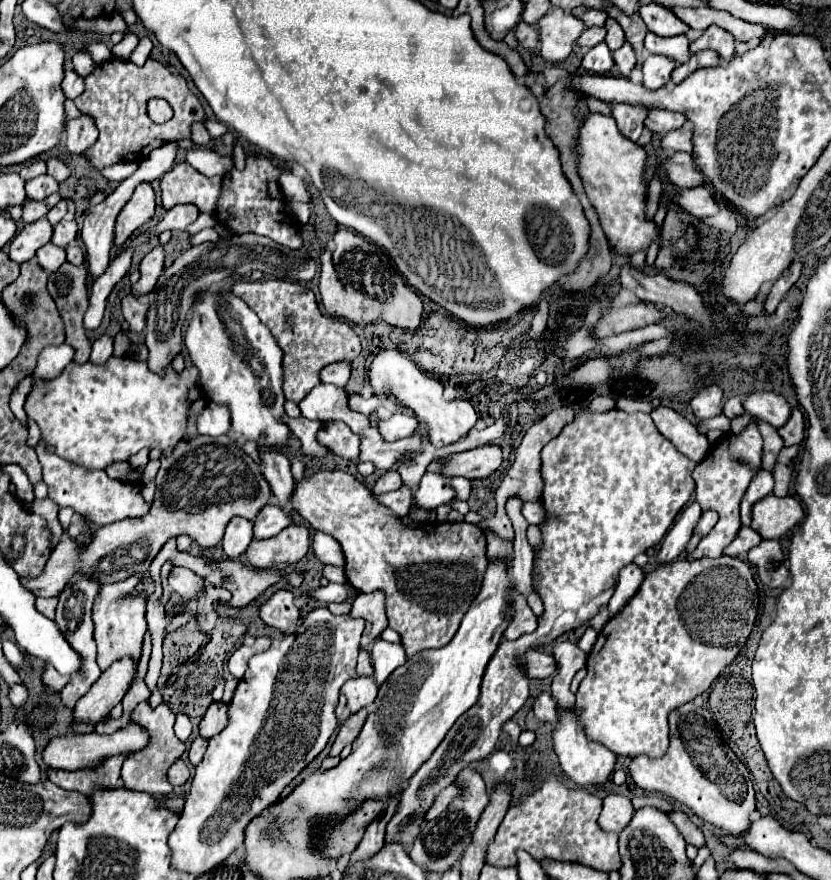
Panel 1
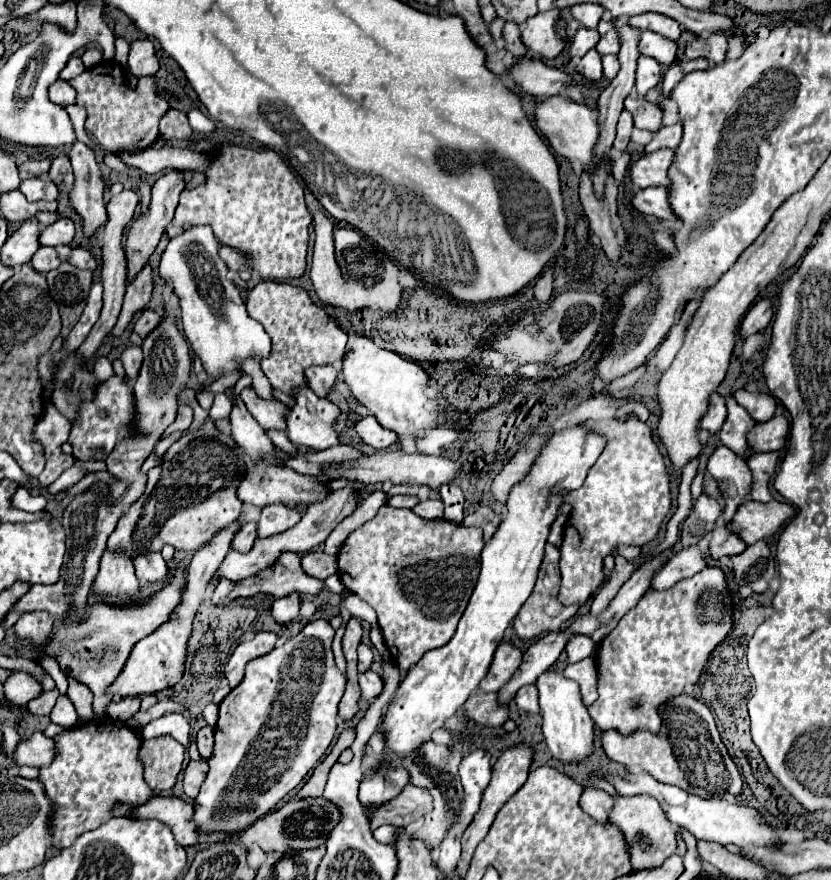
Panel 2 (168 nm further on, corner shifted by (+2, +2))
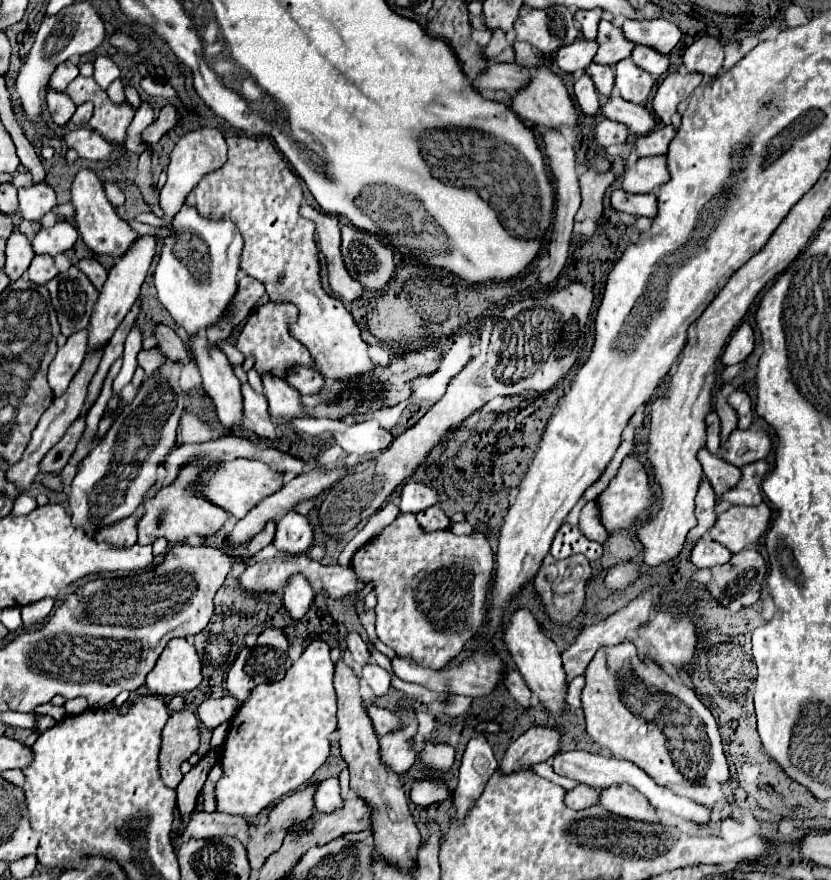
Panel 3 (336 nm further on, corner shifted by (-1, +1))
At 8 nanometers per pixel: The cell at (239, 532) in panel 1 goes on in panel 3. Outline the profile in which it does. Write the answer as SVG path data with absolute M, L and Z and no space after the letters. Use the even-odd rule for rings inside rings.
M268 521L266 523L266 527L248 543L248 555L254 555L254 553L258 553L260 549L264 549L266 545L270 545L272 543L272 537L274 537L274 529L276 529L276 523L274 521Z

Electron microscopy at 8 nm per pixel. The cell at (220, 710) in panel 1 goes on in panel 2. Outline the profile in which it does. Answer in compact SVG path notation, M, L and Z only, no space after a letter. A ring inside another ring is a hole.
M209 726L201 728L195 742L199 748L201 760L209 760L209 756L213 756L213 728L209 728Z

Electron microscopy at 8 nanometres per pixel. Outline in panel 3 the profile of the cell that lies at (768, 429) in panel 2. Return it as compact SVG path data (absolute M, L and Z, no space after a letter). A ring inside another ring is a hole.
M736 429L732 437L722 443L722 459L730 461L732 465L744 467L752 461L764 459L772 451L772 437L768 431L754 431L754 429Z

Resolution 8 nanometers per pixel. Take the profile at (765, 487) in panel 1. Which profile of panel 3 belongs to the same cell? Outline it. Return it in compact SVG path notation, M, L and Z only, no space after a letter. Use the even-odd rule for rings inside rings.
M700 449L700 463L702 463L704 475L712 483L716 495L724 495L732 487L736 487L742 477L742 471L736 465L724 461L718 455L712 455L708 449Z

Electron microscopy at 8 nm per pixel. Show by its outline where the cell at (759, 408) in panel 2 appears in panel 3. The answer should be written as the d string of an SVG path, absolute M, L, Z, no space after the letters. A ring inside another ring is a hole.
M734 391L730 397L728 397L728 403L736 409L738 417L740 417L740 429L748 429L754 421L754 413L752 413L752 401L748 397L746 391Z

